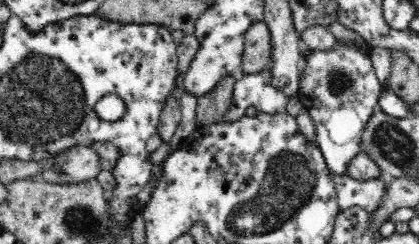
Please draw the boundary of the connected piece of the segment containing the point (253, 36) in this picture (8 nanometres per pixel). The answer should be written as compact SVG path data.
M263 21L253 24L244 34L244 51L241 57L241 75L261 72L270 64L272 36Z

